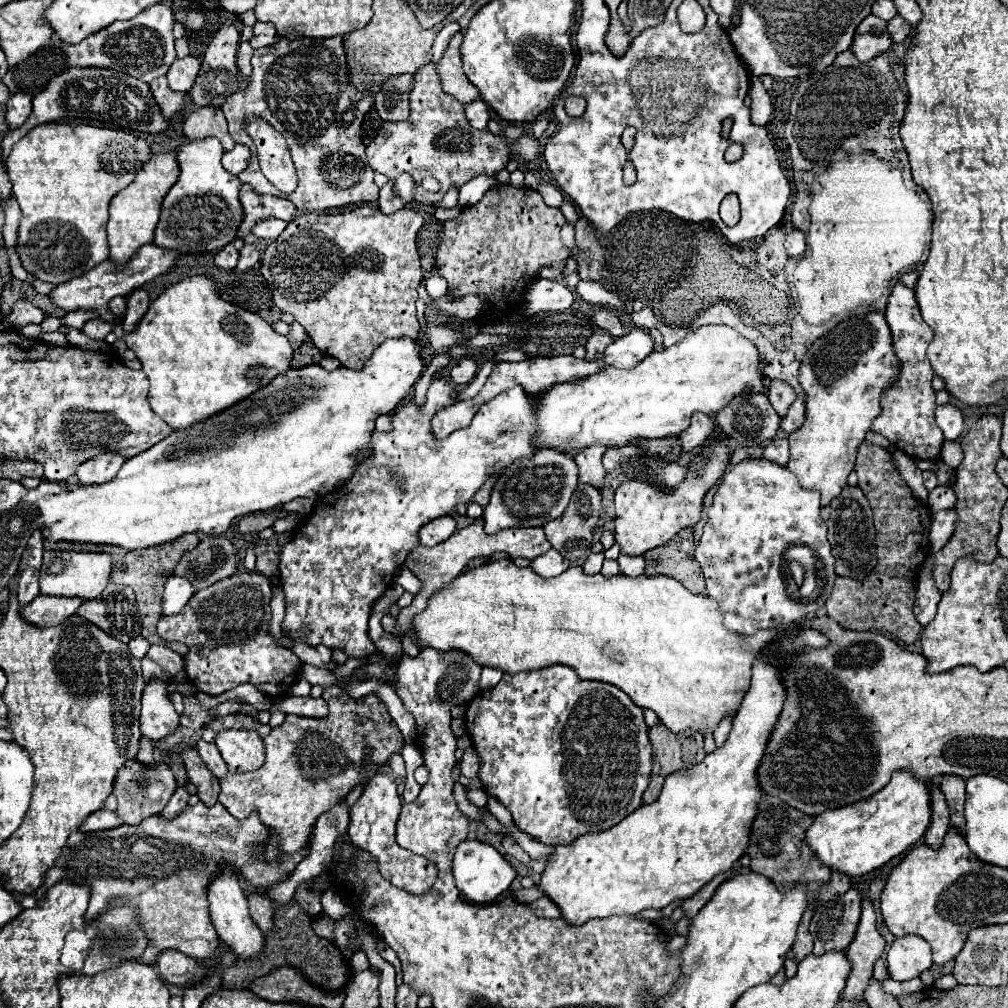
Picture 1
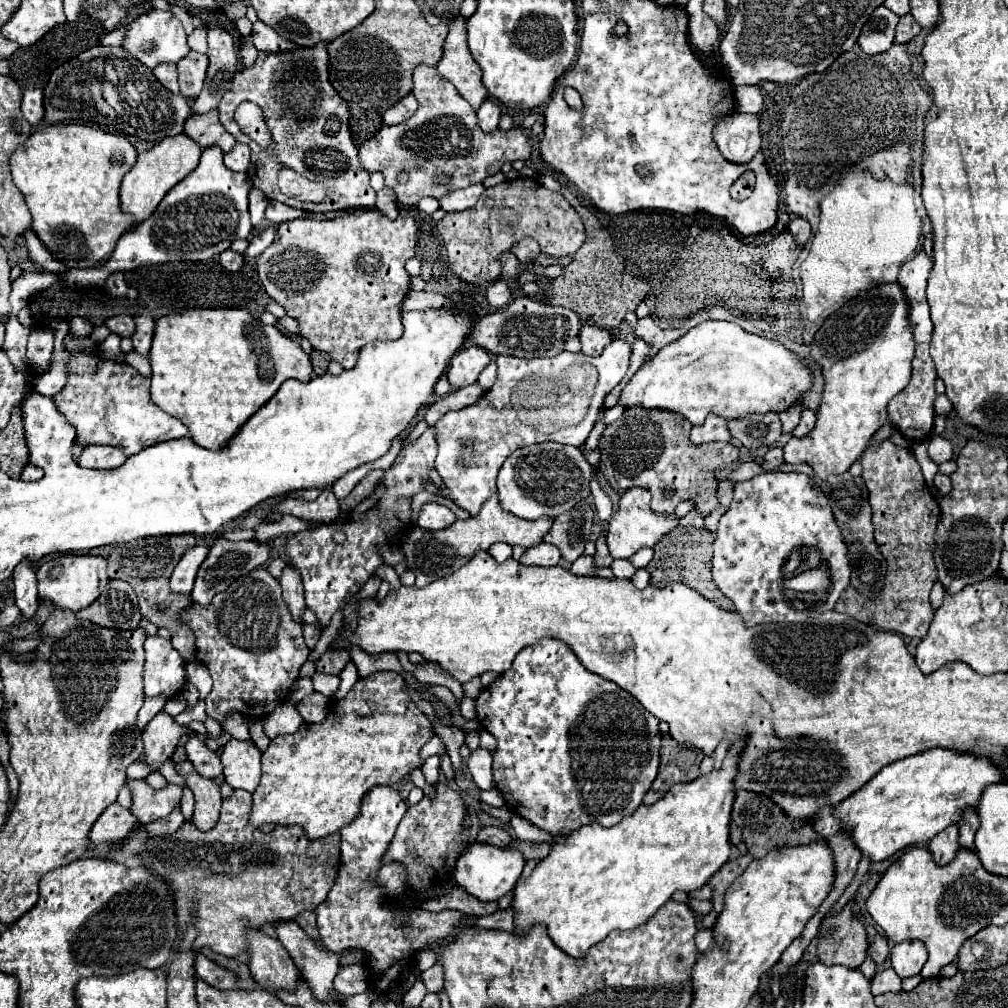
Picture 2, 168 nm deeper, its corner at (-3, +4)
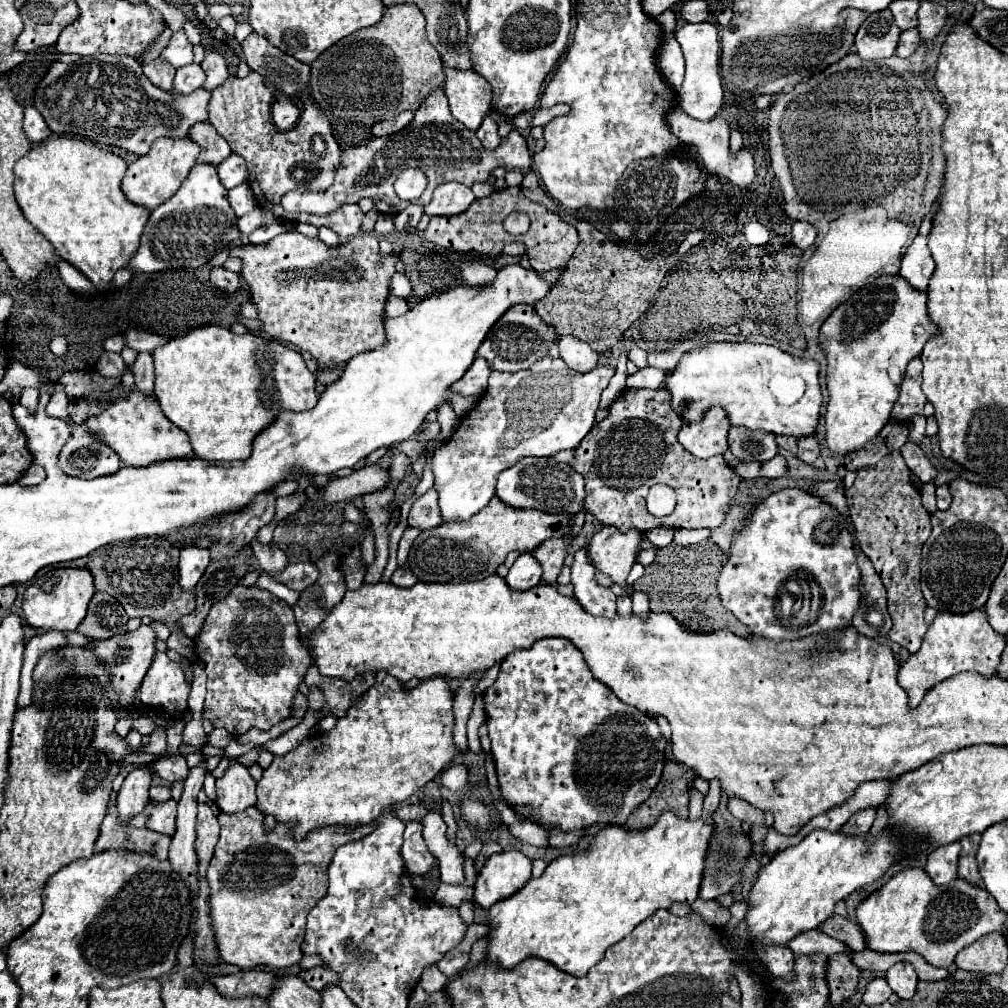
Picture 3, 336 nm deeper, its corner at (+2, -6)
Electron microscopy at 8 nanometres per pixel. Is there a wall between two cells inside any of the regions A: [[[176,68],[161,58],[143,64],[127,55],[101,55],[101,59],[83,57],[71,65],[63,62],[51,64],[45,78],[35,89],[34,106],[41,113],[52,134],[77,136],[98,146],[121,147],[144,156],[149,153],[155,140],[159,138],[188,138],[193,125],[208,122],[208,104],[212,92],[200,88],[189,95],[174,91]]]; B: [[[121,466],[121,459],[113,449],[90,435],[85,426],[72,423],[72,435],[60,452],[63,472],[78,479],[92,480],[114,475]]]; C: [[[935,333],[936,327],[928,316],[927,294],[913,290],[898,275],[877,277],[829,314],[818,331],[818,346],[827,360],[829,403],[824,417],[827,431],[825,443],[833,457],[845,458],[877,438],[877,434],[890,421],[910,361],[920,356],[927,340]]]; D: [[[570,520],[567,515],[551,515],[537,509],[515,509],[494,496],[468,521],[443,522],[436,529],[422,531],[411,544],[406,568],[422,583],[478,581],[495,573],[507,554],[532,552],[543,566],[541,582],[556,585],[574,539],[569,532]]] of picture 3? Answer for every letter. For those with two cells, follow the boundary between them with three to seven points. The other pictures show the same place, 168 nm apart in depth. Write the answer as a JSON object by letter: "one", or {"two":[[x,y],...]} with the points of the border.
{"A":{"two":[[142,65],[143,73],[156,86],[163,90],[173,90]]},"B":"one","C":"one","D":{"two":[[568,531],[559,536],[547,538],[531,551]]}}

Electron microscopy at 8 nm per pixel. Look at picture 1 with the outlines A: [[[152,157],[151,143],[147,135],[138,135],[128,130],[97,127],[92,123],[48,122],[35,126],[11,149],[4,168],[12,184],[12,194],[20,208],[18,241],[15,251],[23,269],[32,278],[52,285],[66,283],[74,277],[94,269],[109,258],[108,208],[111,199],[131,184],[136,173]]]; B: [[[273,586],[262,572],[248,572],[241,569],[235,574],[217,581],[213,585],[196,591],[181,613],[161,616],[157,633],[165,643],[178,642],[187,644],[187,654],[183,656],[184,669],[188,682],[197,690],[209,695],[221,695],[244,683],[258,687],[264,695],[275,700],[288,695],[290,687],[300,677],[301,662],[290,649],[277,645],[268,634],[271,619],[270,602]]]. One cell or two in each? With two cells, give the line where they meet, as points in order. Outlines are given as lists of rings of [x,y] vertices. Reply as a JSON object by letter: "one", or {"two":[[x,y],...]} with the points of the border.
{"A":"one","B":"one"}

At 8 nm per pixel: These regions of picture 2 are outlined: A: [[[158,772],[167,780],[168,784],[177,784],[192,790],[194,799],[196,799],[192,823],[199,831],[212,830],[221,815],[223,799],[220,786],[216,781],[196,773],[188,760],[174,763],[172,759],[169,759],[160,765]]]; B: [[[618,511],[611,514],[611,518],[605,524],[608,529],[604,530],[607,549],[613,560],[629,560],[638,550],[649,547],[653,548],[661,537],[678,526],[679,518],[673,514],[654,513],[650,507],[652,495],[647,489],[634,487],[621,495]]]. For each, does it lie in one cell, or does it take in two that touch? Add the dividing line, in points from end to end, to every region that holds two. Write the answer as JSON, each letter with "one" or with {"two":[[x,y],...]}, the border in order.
{"A":{"two":[[175,763],[175,770],[185,780],[186,786]]},"B":"one"}

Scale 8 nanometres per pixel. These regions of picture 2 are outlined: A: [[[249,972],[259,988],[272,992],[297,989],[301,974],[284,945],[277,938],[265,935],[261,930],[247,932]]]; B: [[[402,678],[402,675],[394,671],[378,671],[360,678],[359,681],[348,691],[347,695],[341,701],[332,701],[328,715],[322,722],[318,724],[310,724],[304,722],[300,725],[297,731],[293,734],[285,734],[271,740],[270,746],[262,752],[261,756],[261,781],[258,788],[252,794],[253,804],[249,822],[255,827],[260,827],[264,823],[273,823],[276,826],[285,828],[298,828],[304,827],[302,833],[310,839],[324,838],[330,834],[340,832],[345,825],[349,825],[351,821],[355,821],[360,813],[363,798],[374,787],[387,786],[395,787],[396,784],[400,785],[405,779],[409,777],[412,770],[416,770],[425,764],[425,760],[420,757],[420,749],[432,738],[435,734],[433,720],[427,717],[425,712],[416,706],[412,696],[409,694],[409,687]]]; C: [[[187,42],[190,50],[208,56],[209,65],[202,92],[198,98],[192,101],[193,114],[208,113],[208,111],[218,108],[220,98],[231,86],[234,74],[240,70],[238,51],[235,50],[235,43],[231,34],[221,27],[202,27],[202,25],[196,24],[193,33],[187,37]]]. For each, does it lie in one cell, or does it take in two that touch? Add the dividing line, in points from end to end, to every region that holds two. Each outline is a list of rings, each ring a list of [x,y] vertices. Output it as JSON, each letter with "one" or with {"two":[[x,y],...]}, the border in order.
{"A":"one","B":"one","C":{"two":[[207,27],[207,50],[205,53]]}}

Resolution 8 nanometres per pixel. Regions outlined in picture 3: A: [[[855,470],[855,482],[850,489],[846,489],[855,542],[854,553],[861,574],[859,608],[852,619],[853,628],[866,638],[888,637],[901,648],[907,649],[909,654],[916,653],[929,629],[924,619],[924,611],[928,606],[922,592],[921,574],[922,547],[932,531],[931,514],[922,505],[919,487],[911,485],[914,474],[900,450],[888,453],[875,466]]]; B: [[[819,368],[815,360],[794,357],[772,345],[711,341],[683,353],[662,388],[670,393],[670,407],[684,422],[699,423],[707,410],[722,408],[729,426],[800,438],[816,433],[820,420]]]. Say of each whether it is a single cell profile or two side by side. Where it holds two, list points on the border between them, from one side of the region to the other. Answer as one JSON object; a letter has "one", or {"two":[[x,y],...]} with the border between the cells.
{"A":{"two":[[855,544],[868,558],[884,586],[891,621],[888,636]]},"B":"one"}

